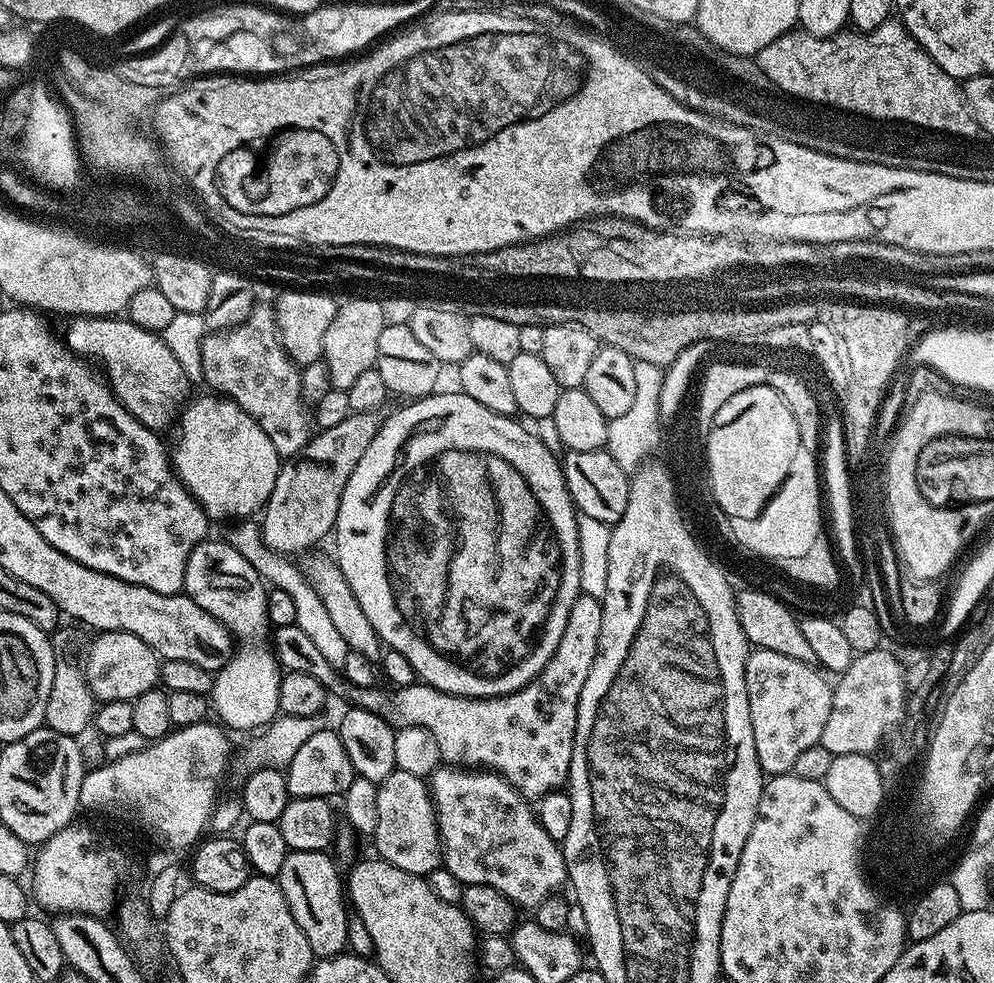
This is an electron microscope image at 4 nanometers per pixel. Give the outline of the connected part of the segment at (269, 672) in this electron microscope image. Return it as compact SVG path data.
M209 538L190 550L184 592L206 614L227 626L238 641L230 662L213 679L210 702L215 715L217 712L227 729L254 732L267 727L280 712L278 693L283 673L270 641L269 589L261 569L250 566L222 538Z

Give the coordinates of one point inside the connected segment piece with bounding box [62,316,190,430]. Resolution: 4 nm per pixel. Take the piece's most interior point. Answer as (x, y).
(143, 374)

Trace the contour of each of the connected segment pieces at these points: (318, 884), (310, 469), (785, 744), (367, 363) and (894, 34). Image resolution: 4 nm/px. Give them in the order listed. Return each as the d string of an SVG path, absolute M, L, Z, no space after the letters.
M289 851L278 877L282 894L290 906L290 914L294 914L294 922L298 922L302 934L306 934L306 942L310 942L310 950L316 958L338 956L348 948L350 908L346 903L342 872L340 876L335 862L328 852Z
M376 410L353 412L342 418L338 426L319 429L300 453L281 463L274 490L263 506L264 520L260 524L260 533L270 550L285 554L304 552L333 535L342 490L346 490L354 466L358 466L362 454L366 454L366 446L370 446L374 434L378 434L382 423L380 414Z
M758 648L749 651L746 662L746 694L750 698L750 726L754 726L754 750L758 754L760 769L769 777L791 773L794 762L798 762L804 751L820 743L832 705L833 685L830 680L828 684L827 678L829 679L819 667L798 662L798 658L786 658L786 654L778 654L775 650Z
M363 294L346 300L348 301L345 304L343 301L337 307L334 322L330 322L330 330L326 330L322 357L328 367L332 386L345 390L354 386L354 382L375 365L378 338L386 323L383 308L385 305L379 299L369 299Z
M892 18L887 20L880 28L866 33L845 30L836 33L835 36L811 36L810 33L803 30L793 30L774 38L774 42L770 42L770 46L766 46L762 51L757 52L754 59L756 65L763 70L772 86L783 91L785 97L796 96L797 101L813 100L816 104L828 103L830 106L842 106L843 109L848 111L860 109L860 112L876 112L876 116L908 116L908 120L920 120L920 124L932 124L932 128L944 128L954 133L973 132L974 127L977 126L976 118L973 116L972 110L968 106L968 100L964 96L961 81L956 80L950 74L946 74L942 70L942 66L938 66L938 62L934 62L934 58L930 58L930 54L926 54L920 43L904 29L904 25Z

